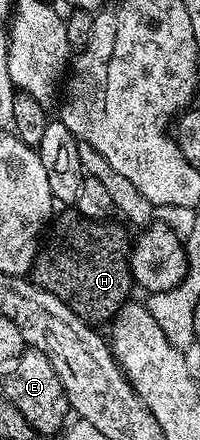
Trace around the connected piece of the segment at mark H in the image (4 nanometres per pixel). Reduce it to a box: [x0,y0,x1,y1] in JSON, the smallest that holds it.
[29,211,133,327]

